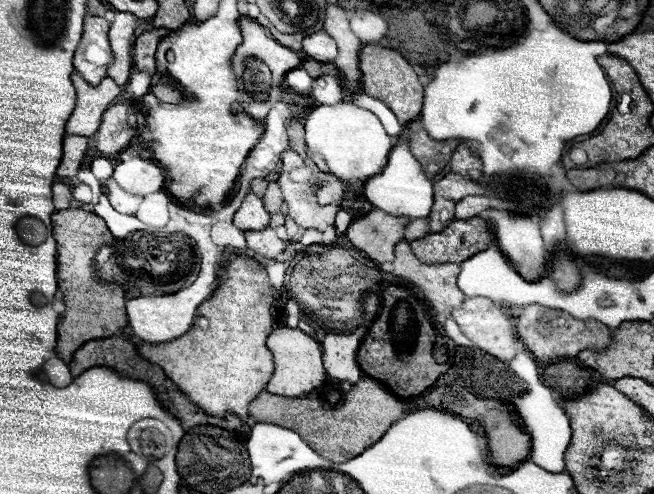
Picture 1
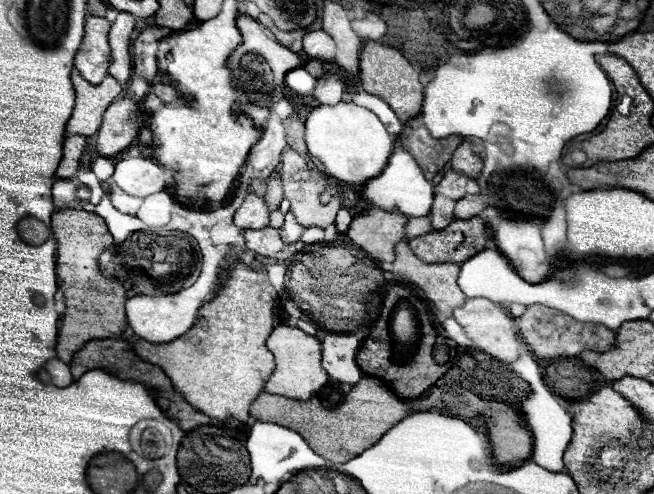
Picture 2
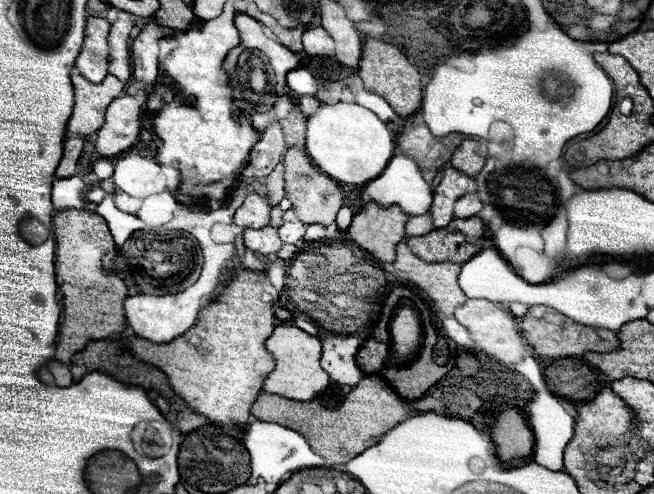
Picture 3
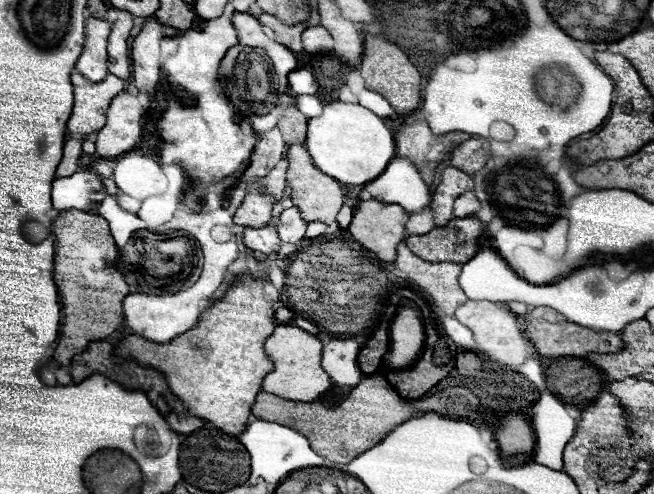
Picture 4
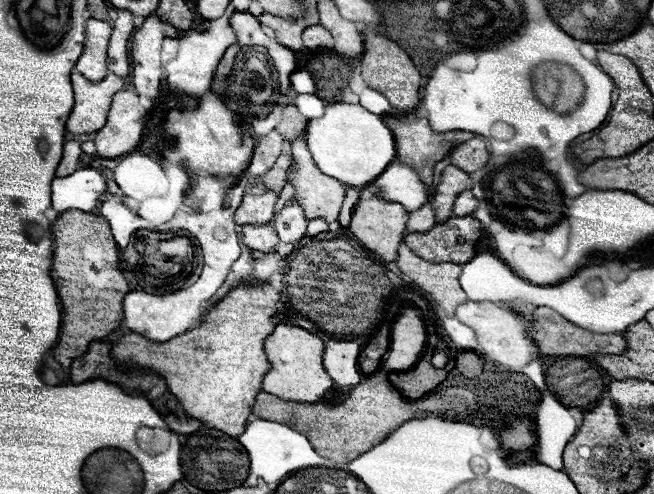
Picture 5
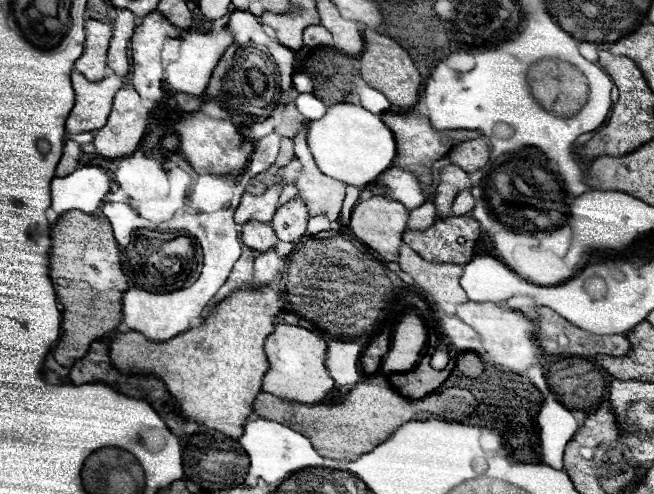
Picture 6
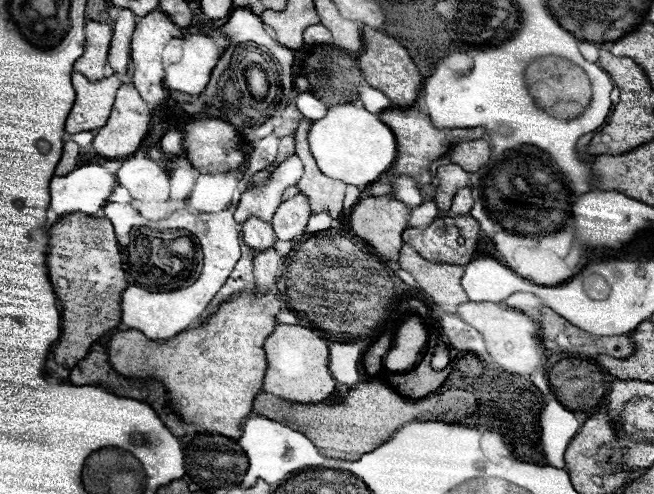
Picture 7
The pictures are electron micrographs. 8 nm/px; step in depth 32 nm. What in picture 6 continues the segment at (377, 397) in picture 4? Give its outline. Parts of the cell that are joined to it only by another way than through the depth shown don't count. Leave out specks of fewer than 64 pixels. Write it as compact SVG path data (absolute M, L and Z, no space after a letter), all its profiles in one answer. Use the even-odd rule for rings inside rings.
M378 374L370 378L368 382L356 384L346 400L338 406L326 406L326 404L300 404L300 402L288 402L278 396L260 392L254 402L254 412L262 418L280 422L284 426L290 426L296 432L302 432L320 456L332 458L332 460L356 460L368 450L374 450L380 442L388 440L394 430L398 430L404 422L410 422L418 416L418 402L400 396L386 380L384 374Z

